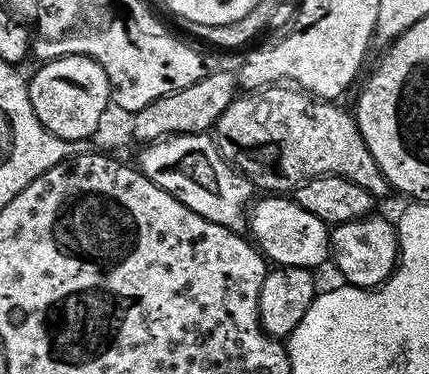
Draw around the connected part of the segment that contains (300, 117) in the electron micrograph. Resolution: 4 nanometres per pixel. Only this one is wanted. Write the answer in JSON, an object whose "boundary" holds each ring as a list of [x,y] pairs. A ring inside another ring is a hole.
{"boundary":[[[272,85],[240,94],[213,128],[215,146],[256,188],[291,193],[313,175],[345,177],[373,197],[388,194],[387,178],[369,153],[355,116],[338,102],[317,99],[295,85]]]}

